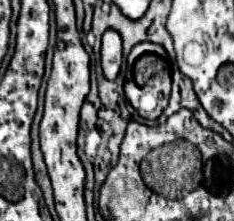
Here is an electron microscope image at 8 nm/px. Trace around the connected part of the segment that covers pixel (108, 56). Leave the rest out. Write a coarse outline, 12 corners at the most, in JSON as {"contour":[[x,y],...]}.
{"contour":[[102,35],[102,69],[116,79],[122,65],[122,37]]}

